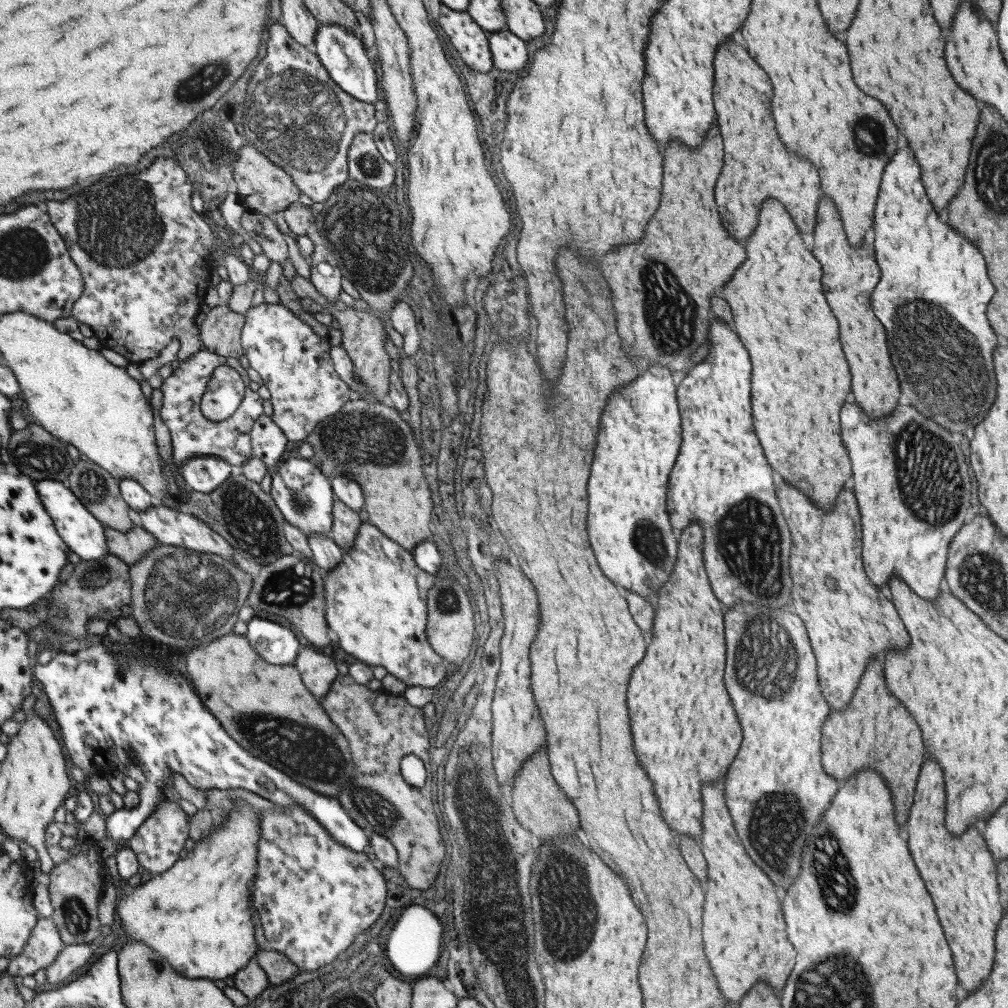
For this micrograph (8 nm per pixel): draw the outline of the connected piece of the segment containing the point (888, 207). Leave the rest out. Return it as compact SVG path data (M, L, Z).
M901 148L893 154L893 158L887 162L883 176L881 176L881 186L879 186L879 196L874 204L875 214L873 214L873 230L875 230L872 246L874 250L874 259L878 269L880 270L881 278L873 287L870 294L870 305L873 308L873 314L877 316L877 320L883 324L885 328L885 336L887 336L888 353L891 364L895 368L896 379L898 380L899 388L903 392L903 396L909 400L909 404L913 408L917 408L919 414L923 414L925 418L931 418L939 424L941 416L947 416L947 420L953 424L953 428L949 428L949 424L941 422L941 426L945 426L949 432L957 428L961 428L961 432L973 432L973 426L977 422L981 422L985 418L985 410L989 410L993 398L995 398L995 374L993 374L993 364L991 364L991 354L993 348L997 346L997 336L993 334L993 330L989 328L987 322L986 306L994 295L993 283L985 274L985 262L981 258L981 254L977 252L977 248L973 248L973 244L969 244L967 240L963 240L961 236L957 236L947 224L941 224L937 218L937 212L933 212L933 207L929 204L928 196L921 186L919 180L919 166L913 160L913 154L909 148Z

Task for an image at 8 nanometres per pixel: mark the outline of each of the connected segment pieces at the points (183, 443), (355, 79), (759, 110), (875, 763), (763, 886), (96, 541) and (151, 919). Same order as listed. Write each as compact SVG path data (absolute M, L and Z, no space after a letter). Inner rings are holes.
M201 348L190 354L188 358L178 361L177 368L161 381L159 390L162 392L162 398L158 409L159 418L163 420L169 431L171 457L175 467L181 467L181 464L197 455L212 455L231 466L238 467L252 458L250 428L253 422L263 414L262 399L254 393L254 387L253 382L247 378L246 370L239 365L237 359L226 359L224 356L209 352L208 349ZM219 365L227 365L239 373L244 384L245 396L229 418L213 422L201 414L200 398L205 392L213 369Z
M318 24L313 41L313 51L329 78L349 96L363 103L375 104L379 96L377 89L379 82L358 32L347 31L339 25Z
M731 37L716 48L713 68L712 102L717 114L715 122L723 138L723 170L715 182L713 196L725 232L737 242L743 242L757 226L761 202L767 198L779 198L789 216L793 216L799 232L811 234L819 202L819 178L809 162L787 154L777 138L769 108L769 78Z
M875 660L867 664L849 706L843 710L831 710L823 721L820 756L821 766L835 780L843 780L865 766L879 774L887 784L890 796L895 796L892 800L893 818L901 831L913 800L917 772L923 764L923 744L917 724L911 720L907 710L889 696L881 666Z
M713 782L701 788L702 817L701 830L697 841L704 859L707 860L707 890L703 902L703 948L709 968L713 968L713 976L717 980L717 988L725 1000L737 1002L741 996L755 984L765 982L775 986L773 992L779 992L785 984L793 968L795 952L785 936L785 924L781 918L781 908L769 878L759 870L759 867L747 856L735 829L728 808L723 802L723 782Z
M39 480L35 481L35 489L45 513L53 521L53 527L68 546L68 550L86 561L104 559L104 556L109 553L104 539L105 526L97 521L85 509L85 506L80 504L77 497L66 488L65 483L55 480Z
M239 800L229 809L224 823L215 828L189 851L183 859L177 859L169 870L154 874L143 885L130 887L117 872L114 855L103 860L112 877L109 884L119 884L121 899L117 905L117 918L122 935L127 942L143 942L155 952L159 952L171 968L183 976L224 980L233 976L251 959L254 959L258 947L255 943L253 920L249 905L252 905L250 892L254 888L254 874L257 866L257 843L260 837L260 811Z

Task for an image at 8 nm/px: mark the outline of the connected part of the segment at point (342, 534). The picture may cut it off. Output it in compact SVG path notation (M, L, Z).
M334 499L329 537L341 550L352 549L353 539L360 524L357 513L351 512L340 500Z

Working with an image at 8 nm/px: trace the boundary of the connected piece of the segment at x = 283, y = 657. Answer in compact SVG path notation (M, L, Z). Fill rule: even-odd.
M255 616L246 622L246 627L244 637L265 662L274 665L289 665L294 662L301 647L291 630L274 621Z

